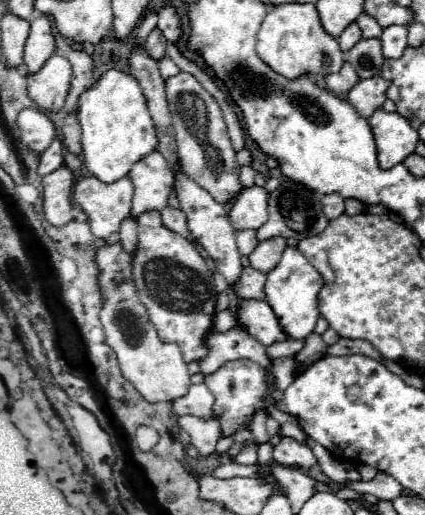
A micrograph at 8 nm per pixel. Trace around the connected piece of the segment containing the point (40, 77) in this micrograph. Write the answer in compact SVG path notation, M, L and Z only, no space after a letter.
M51 55L29 79L29 97L43 111L59 111L65 105L71 83L71 63L63 55Z

